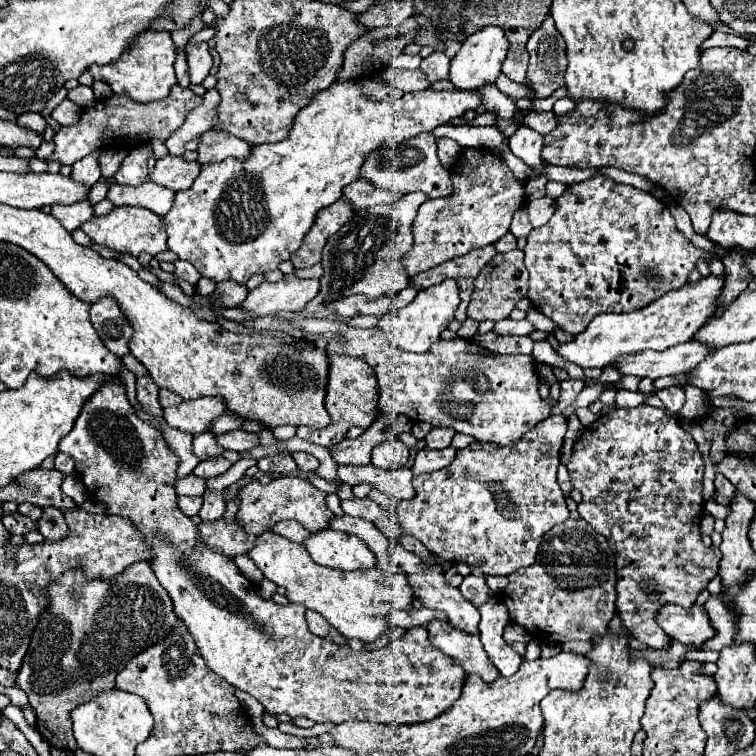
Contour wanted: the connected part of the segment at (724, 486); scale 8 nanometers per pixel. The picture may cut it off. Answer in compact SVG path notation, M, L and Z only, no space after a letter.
M716 474L716 494L720 494L720 496L724 496L724 498L728 498L728 500L732 500L734 498L734 494L736 494L736 488L732 486L732 482L728 480L728 478L724 478L722 474Z

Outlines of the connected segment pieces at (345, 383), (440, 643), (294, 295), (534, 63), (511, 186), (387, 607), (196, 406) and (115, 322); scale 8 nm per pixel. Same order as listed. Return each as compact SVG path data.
M330 354L328 368L328 386L326 386L326 410L332 414L332 422L322 430L298 430L296 436L308 440L312 444L320 444L324 448L332 448L334 444L346 438L346 432L352 426L368 428L378 416L378 382L374 370L360 358L346 358L346 354Z
M432 620L428 626L430 642L440 652L448 654L456 664L460 664L466 674L478 674L484 682L494 682L500 678L496 666L488 660L484 648L480 646L480 638L460 632L450 626L450 622Z
M294 274L268 284L262 282L256 290L248 292L242 308L252 316L266 316L274 312L296 312L302 310L318 294L318 280L294 278Z
M548 16L530 36L526 48L530 52L530 88L538 98L548 98L556 88L564 86L562 76L566 70L566 46L552 16Z
M462 148L458 162L450 168L450 180L452 180L454 192L444 198L426 200L414 218L414 224L412 224L414 244L412 244L410 252L404 254L404 258L402 258L402 266L410 276L430 270L436 264L442 264L446 260L464 256L470 250L494 244L496 240L500 240L508 232L514 212L526 202L524 182L520 182L512 174L512 170L506 166L506 162L498 154L494 154L492 150L486 150L486 148Z
M262 532L248 556L268 580L286 588L286 598L290 602L302 604L308 610L316 610L346 638L358 638L362 642L378 640L390 628L390 610L408 610L416 598L412 596L412 586L408 586L408 574L404 574L404 570L400 570L396 564L374 566L372 570L356 572L324 568L312 562L302 544L290 542L274 532Z
M198 398L190 402L180 402L176 406L164 408L164 420L178 430L188 434L206 432L214 418L224 412L224 400L218 398Z
M102 298L90 308L90 322L98 332L102 344L116 356L128 354L128 340L132 336L132 328L128 320L122 316L116 300Z

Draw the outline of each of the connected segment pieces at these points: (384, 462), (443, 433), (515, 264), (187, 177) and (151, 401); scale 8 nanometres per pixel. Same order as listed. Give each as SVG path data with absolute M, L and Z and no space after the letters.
M402 440L382 442L372 450L372 464L384 470L398 470L404 468L408 462L408 446L402 444Z
M432 428L430 434L424 438L426 448L446 448L452 440L454 432L448 428Z
M510 250L506 254L496 254L488 266L482 268L478 278L474 280L474 294L468 304L468 316L482 322L482 320L504 320L516 308L516 302L526 298L528 294L528 272L524 268L524 252Z
M166 156L156 162L156 168L150 178L152 178L152 182L156 182L164 188L180 192L180 190L188 190L192 186L198 172L200 172L198 162L186 162L184 158Z
M144 374L136 378L136 388L138 388L138 402L156 418L162 416L162 408L158 404L158 386L152 382L150 374Z

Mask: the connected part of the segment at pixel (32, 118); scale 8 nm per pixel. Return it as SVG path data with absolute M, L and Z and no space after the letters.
M22 114L22 116L18 118L18 124L42 134L44 128L46 128L46 118L44 118L42 114Z

